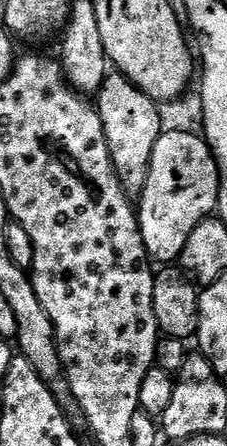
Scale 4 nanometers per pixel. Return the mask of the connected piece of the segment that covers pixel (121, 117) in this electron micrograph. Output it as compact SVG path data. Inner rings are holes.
M109 73L106 74L105 84L95 96L95 106L103 123L107 149L121 188L130 197L140 196L147 181L155 141L163 133L161 115L157 112L158 104L139 90L126 75Z

